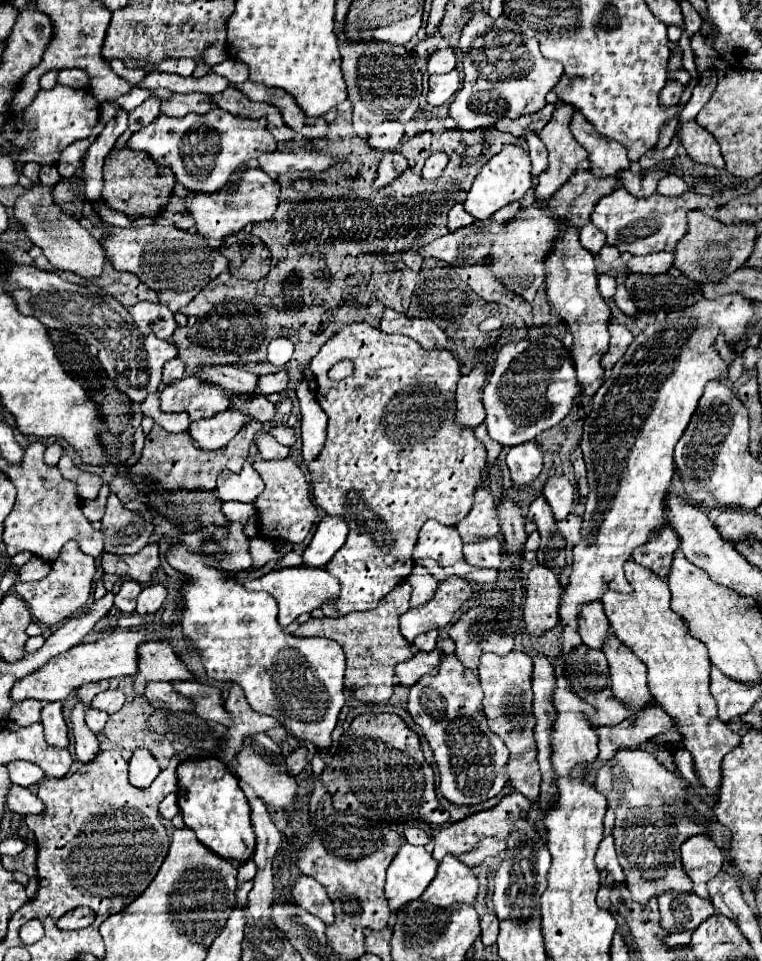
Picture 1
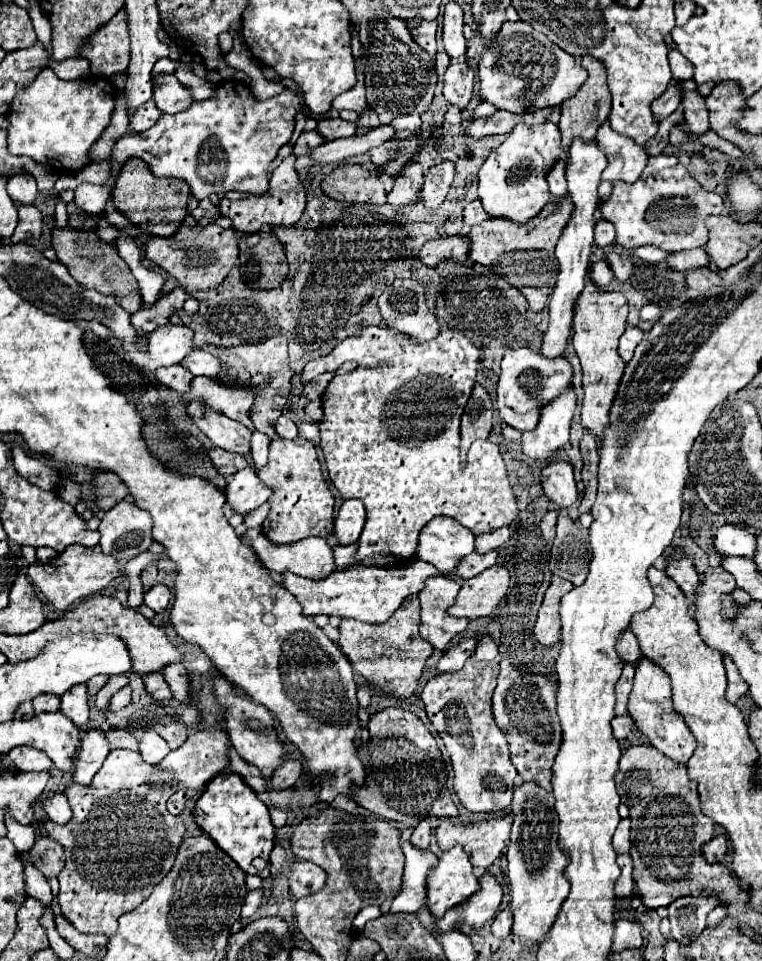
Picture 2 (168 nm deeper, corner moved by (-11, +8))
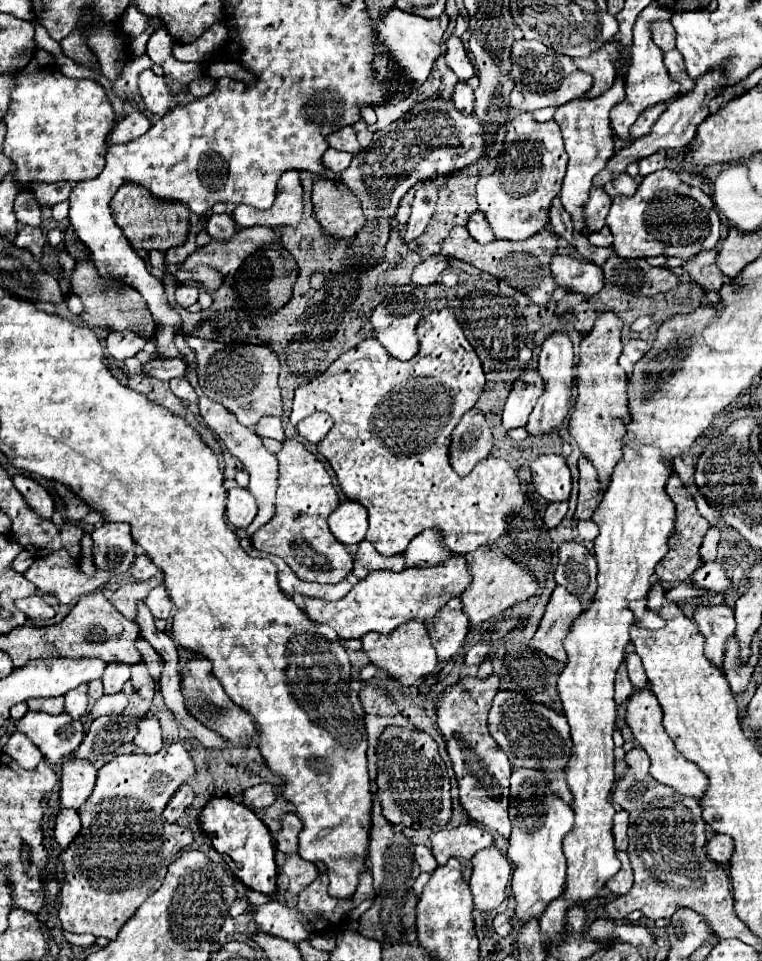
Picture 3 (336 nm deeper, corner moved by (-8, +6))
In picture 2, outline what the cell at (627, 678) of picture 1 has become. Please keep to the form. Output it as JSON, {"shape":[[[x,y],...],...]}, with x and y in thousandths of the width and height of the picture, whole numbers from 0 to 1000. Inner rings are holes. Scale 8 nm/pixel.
{"shape":[[[841,686],[833,694],[833,709],[831,717],[825,721],[825,734],[823,740],[828,748],[833,750],[833,757],[852,769],[852,773],[865,779],[873,788],[883,790],[886,794],[902,794],[912,781],[912,767],[907,767],[907,761],[886,742],[881,742],[881,715],[875,709],[875,702],[857,692],[854,688]]]}

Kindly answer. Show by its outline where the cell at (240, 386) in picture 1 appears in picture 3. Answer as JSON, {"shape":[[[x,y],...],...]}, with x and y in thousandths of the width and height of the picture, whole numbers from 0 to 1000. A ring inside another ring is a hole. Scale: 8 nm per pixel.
{"shape":[[[202,374],[189,380],[189,388],[220,396],[228,392],[241,392],[247,388],[247,380],[241,374]]]}

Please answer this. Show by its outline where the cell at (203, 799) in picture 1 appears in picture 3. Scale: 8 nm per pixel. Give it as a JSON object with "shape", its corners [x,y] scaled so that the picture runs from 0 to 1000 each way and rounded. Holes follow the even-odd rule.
{"shape":[[[276,829],[273,836],[265,840],[260,856],[265,865],[273,869],[278,881],[294,890],[304,908],[333,927],[346,931],[357,931],[362,927],[362,908],[365,902],[360,898],[360,875],[352,861],[336,850],[336,846],[318,836],[304,834],[304,829]]]}

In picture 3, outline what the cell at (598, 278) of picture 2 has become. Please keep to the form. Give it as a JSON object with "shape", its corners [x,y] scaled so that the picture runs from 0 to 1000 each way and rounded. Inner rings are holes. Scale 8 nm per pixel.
{"shape":[[[727,265],[722,280],[732,299],[745,299],[748,303],[756,303],[756,305],[782,307],[793,297],[790,280],[766,270]]]}

